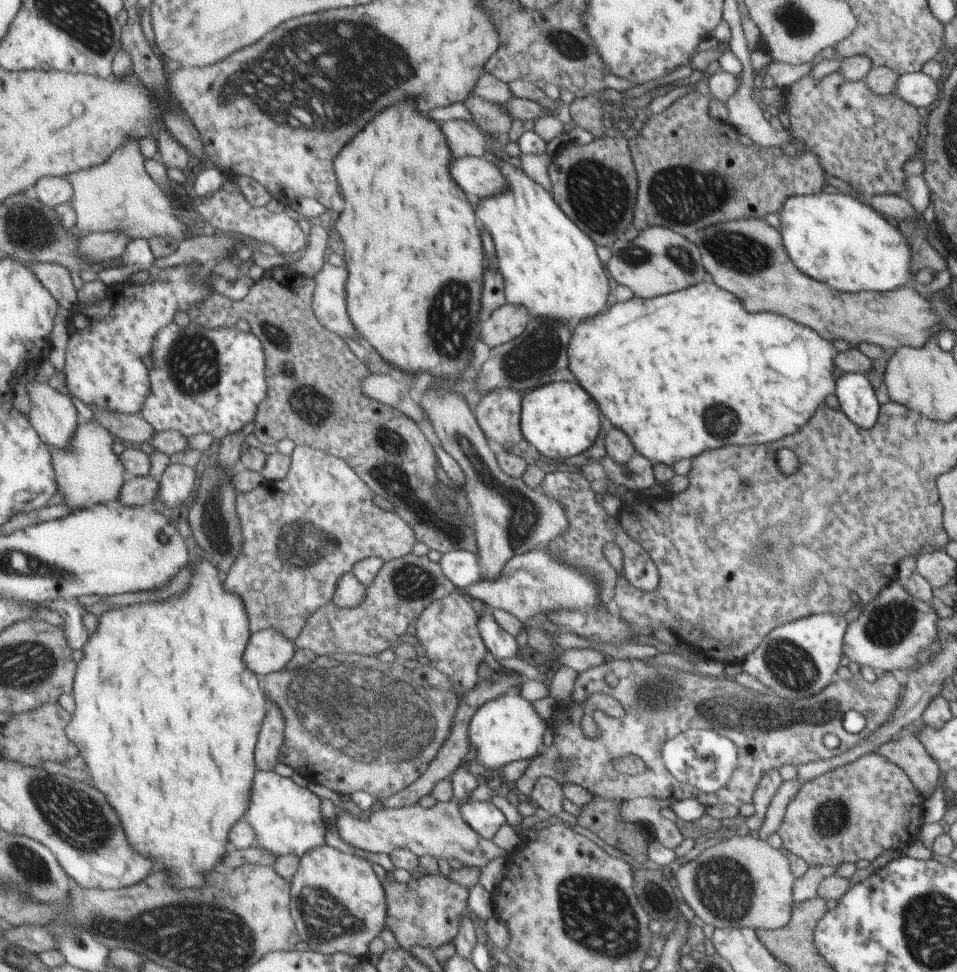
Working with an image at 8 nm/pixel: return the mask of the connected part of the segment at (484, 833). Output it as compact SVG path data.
M489 800L471 802L460 806L459 809L465 824L488 841L491 841L499 826L506 822L501 811Z

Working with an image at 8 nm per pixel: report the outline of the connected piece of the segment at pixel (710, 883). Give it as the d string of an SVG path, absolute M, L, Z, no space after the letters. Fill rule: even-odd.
M734 831L706 847L674 875L683 902L699 920L715 929L725 927L780 929L789 922L793 876L787 858L754 834Z

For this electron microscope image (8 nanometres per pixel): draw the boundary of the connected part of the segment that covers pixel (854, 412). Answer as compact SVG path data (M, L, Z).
M861 373L839 374L836 382L836 391L840 411L848 417L853 424L862 429L870 429L877 418L877 400L869 386L869 382Z

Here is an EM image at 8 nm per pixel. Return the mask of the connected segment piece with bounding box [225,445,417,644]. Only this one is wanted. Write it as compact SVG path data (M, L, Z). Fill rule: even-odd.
M307 445L295 446L289 455L292 458L290 469L281 480L263 482L260 487L251 492L237 494L236 507L244 530L244 551L233 565L233 570L227 574L225 588L229 588L229 592L237 592L245 600L245 608L247 608L250 618L250 630L253 633L275 628L295 644L296 638L304 629L309 617L321 607L333 602L341 577L347 573L355 572L355 566L361 559L379 557L384 562L391 560L391 558L399 558L403 554L411 553L411 548L417 542L417 538L414 526L408 525L398 513L385 511L385 508L381 508L381 504L377 504L377 496L373 496L377 492L369 484L369 480L365 480L365 476L361 476L361 472L355 472L341 457L309 448Z

